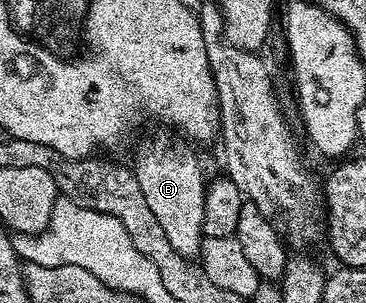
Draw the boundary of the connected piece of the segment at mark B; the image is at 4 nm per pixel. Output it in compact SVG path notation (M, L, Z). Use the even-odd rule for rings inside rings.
M152 140L140 148L136 156L134 171L138 186L146 198L146 206L158 218L158 226L166 234L170 246L186 258L200 255L200 244L204 240L204 190L206 179L200 173L200 164L196 156L187 148L189 145L167 144L164 140Z

